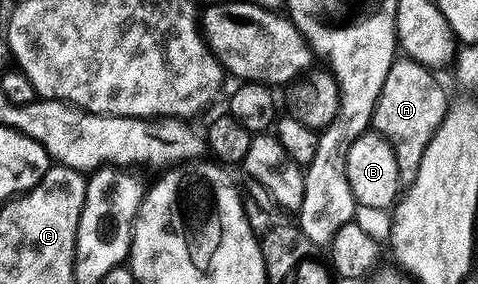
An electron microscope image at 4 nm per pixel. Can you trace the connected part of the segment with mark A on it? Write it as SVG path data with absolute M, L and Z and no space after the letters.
M396 58L385 74L385 86L381 86L379 101L371 119L371 128L384 136L397 158L399 179L409 182L417 174L421 154L425 146L439 129L439 123L448 110L449 99L443 93L441 85L435 81L436 73L410 58Z

